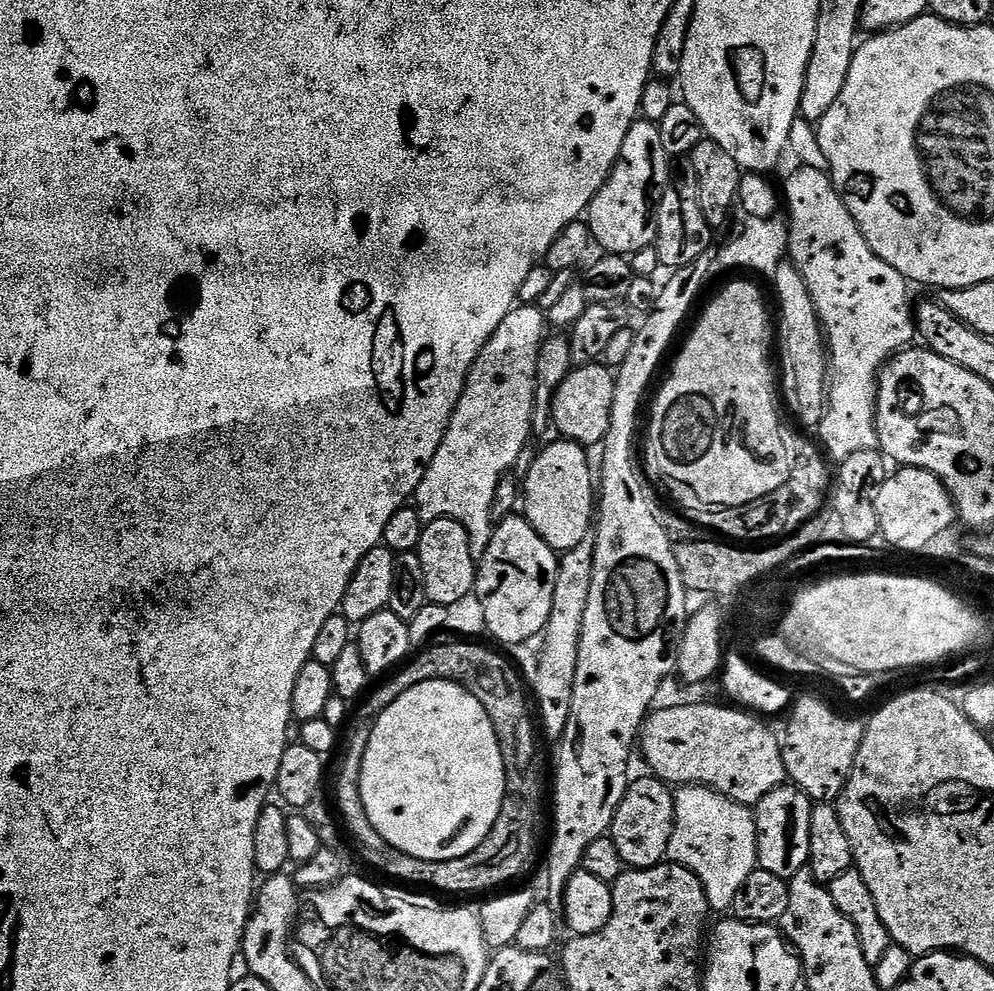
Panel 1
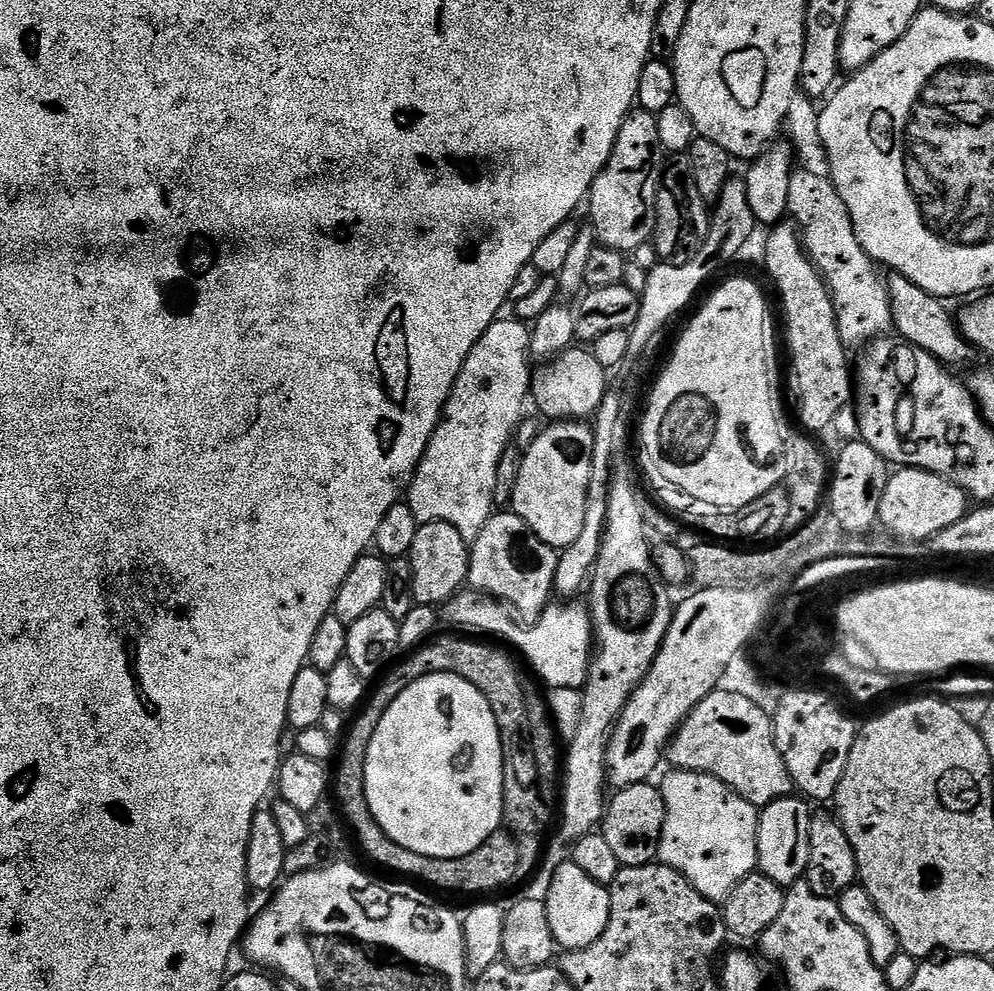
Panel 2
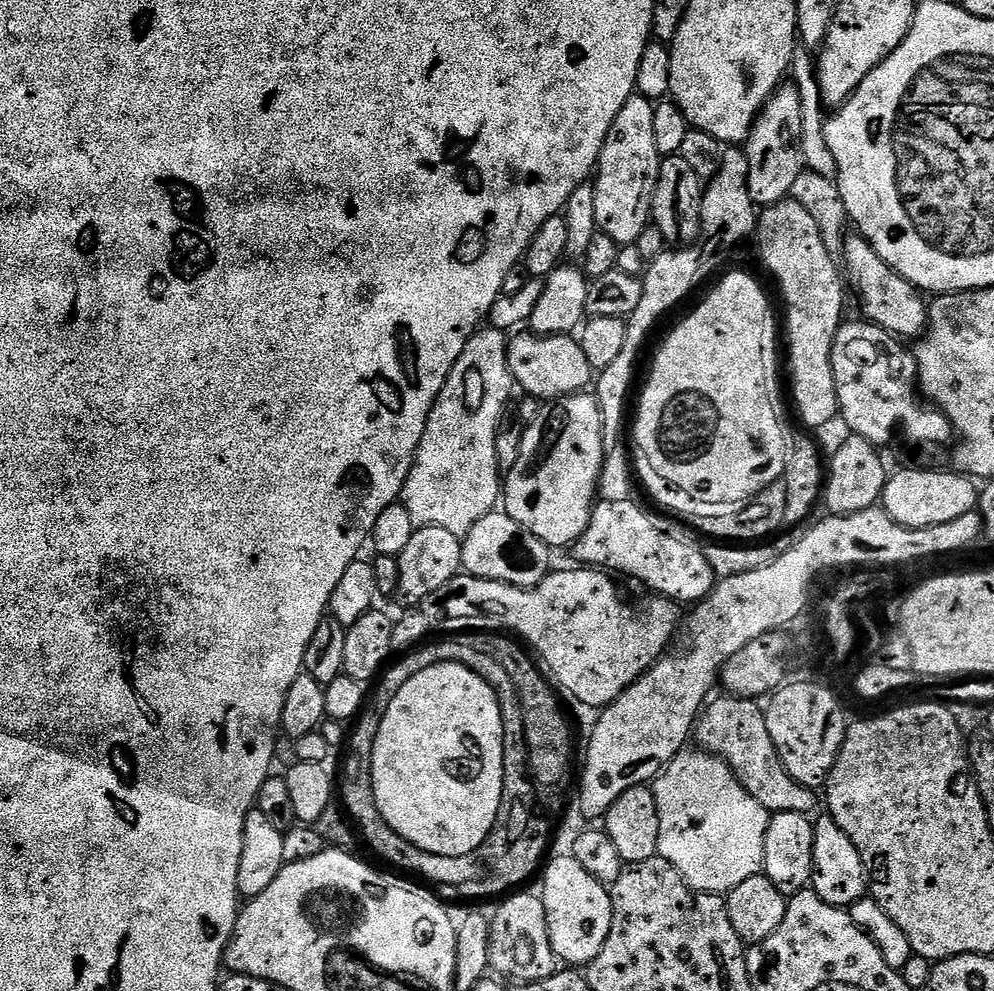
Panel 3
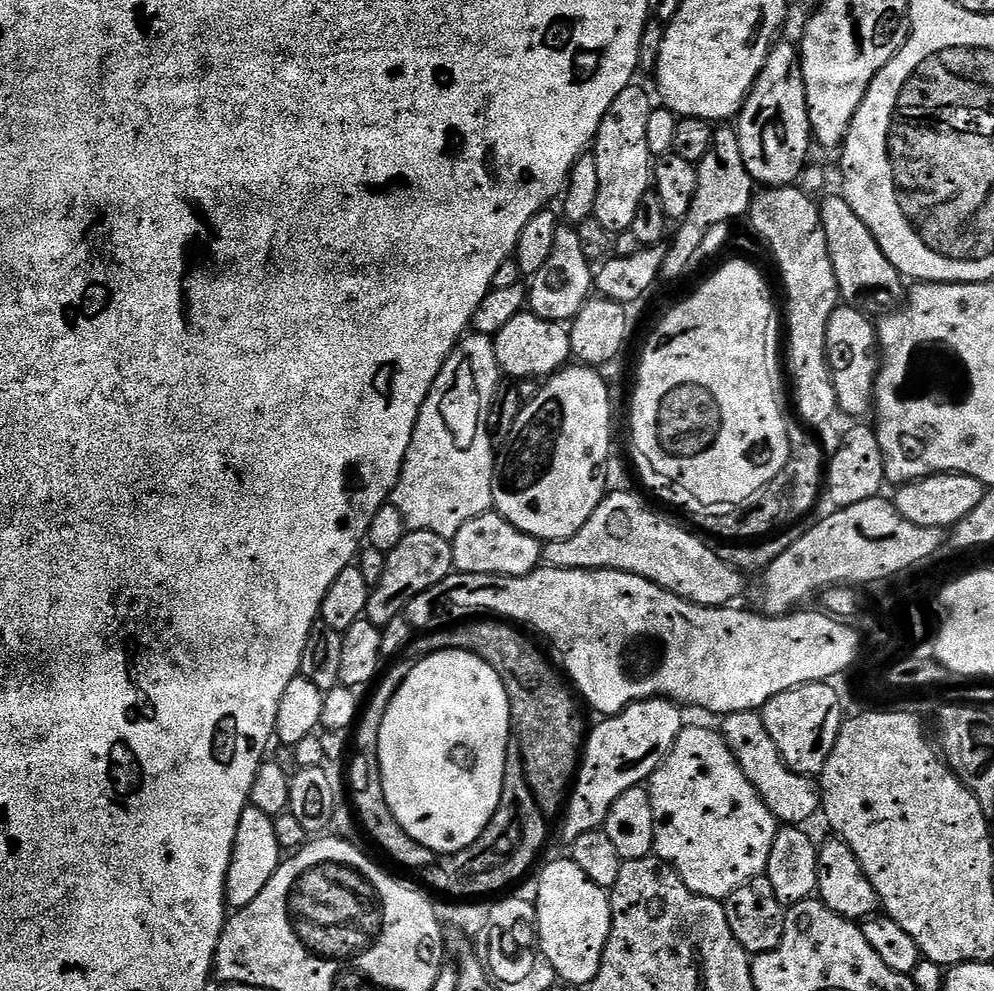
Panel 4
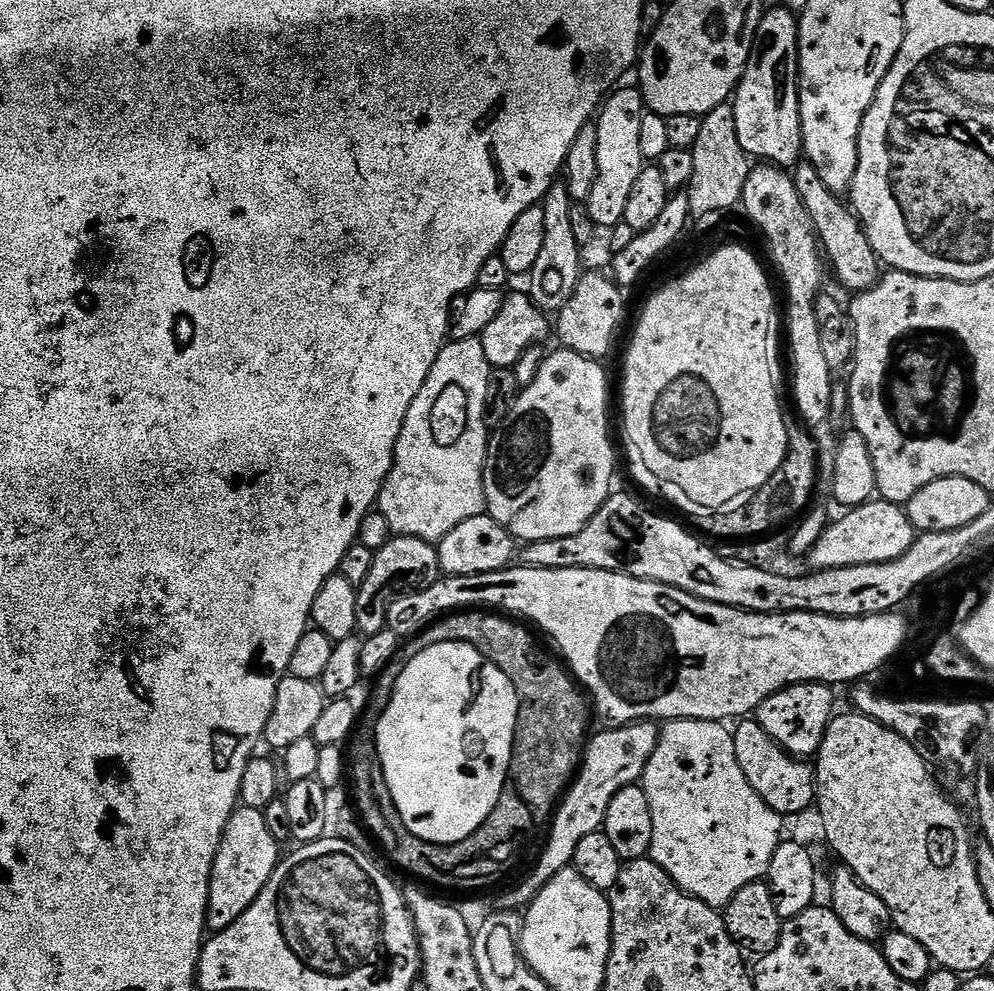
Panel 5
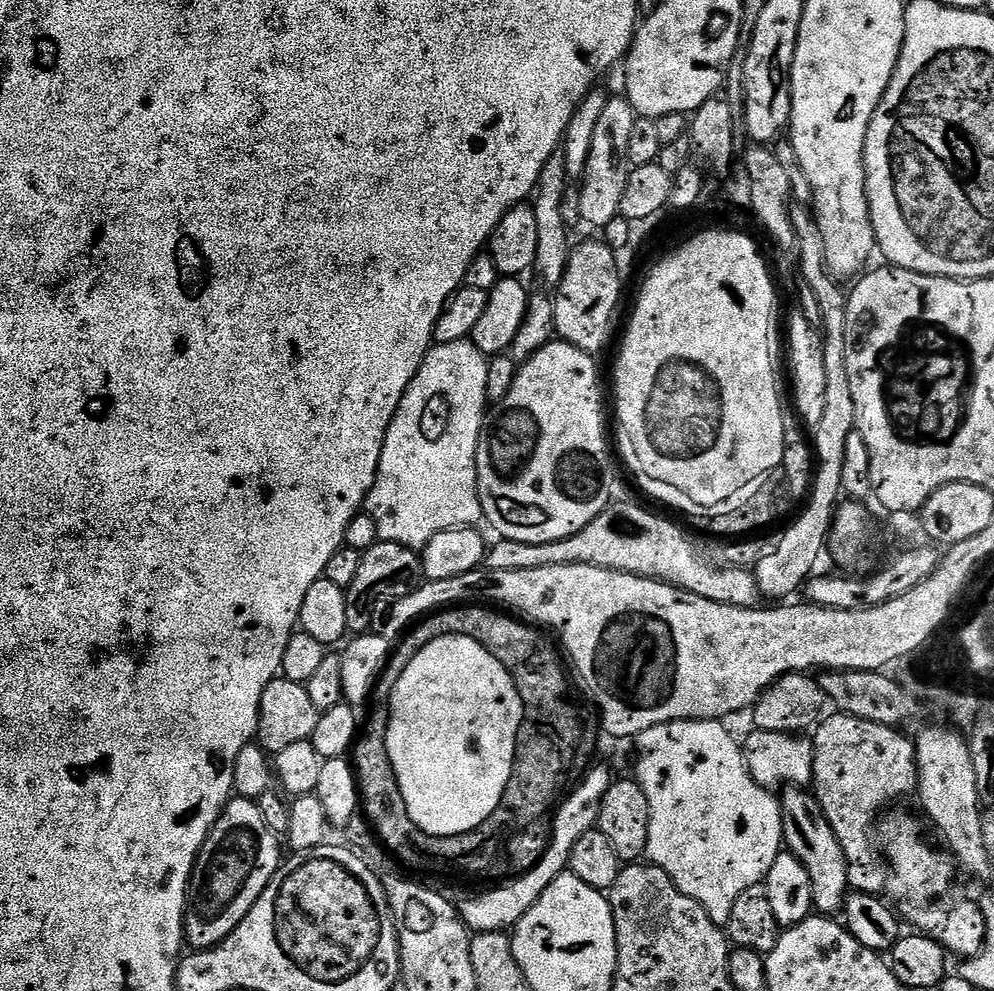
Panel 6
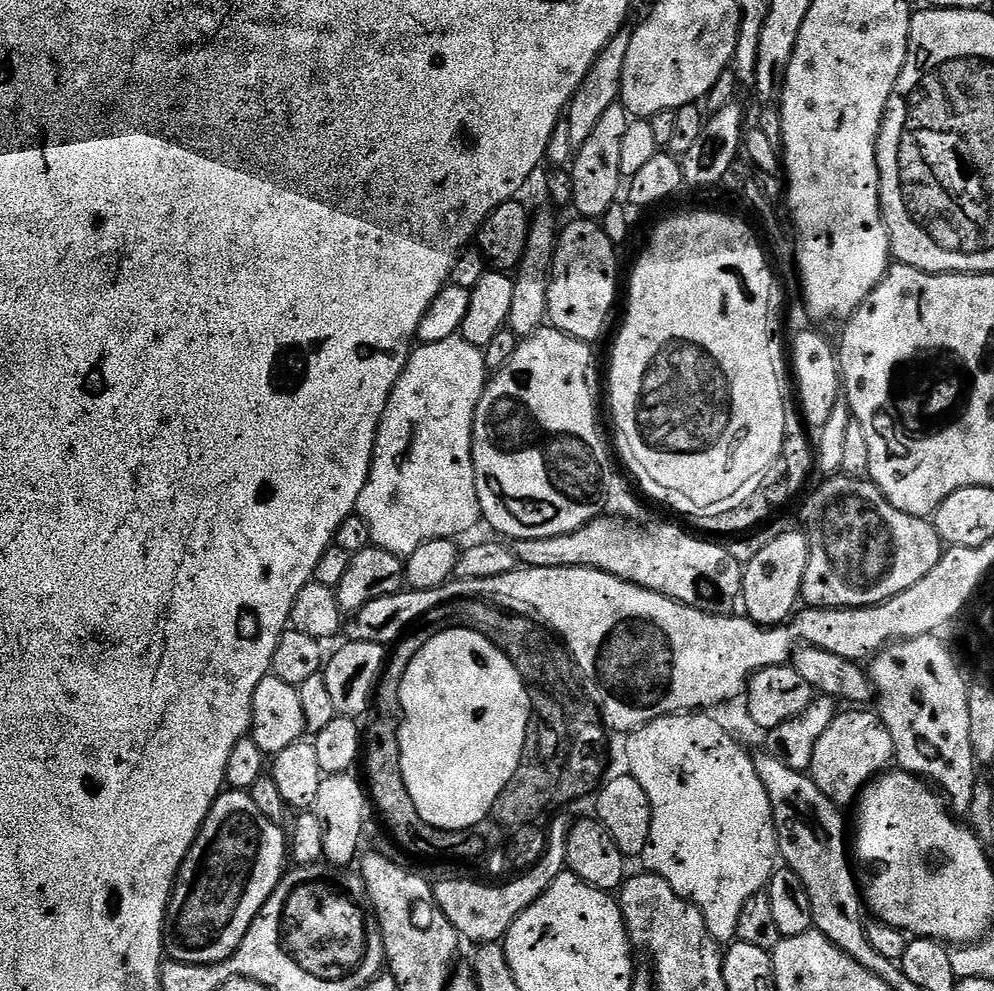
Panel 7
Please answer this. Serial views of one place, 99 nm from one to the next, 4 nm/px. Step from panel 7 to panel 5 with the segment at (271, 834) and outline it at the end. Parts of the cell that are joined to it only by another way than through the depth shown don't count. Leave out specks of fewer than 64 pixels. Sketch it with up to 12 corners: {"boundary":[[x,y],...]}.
{"boundary":[[237,807],[208,887],[207,927],[242,918],[281,859],[263,811]]}

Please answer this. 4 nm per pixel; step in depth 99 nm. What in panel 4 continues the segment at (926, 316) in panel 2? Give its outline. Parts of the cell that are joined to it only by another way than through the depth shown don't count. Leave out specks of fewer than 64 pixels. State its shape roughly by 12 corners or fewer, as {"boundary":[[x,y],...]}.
{"boundary":[[840,194],[819,201],[841,301],[899,309],[905,277]]}

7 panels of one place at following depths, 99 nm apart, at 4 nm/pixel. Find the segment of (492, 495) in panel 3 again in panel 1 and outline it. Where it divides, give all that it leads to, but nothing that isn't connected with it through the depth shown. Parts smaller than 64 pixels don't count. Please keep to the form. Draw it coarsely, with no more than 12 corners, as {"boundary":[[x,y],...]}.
{"boundary":[[539,307],[482,346],[414,497],[482,550],[533,435]]}

